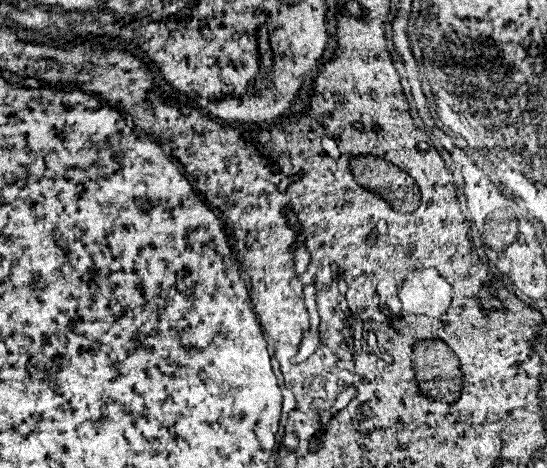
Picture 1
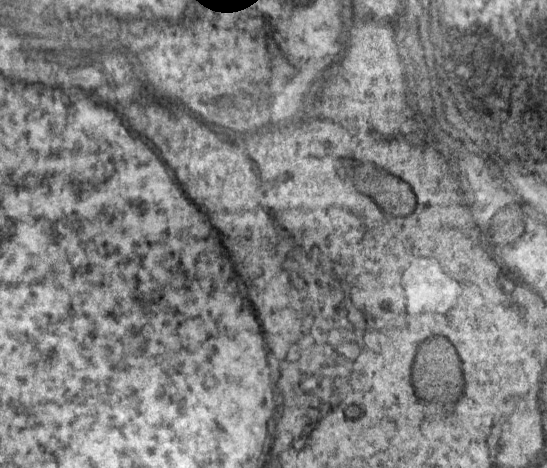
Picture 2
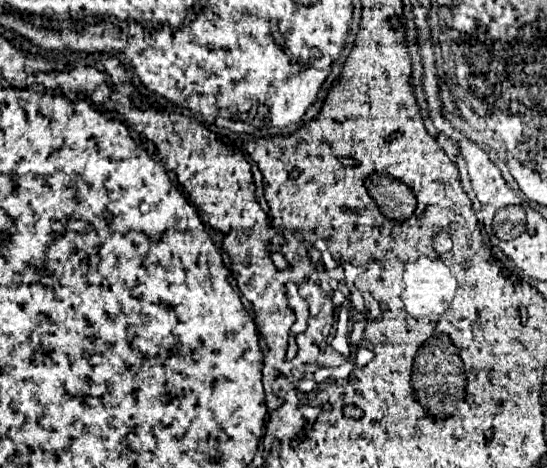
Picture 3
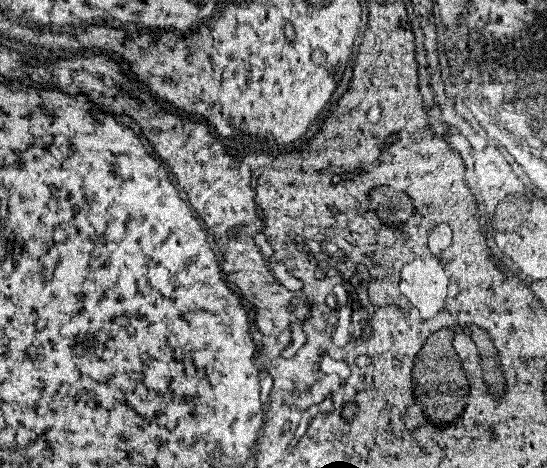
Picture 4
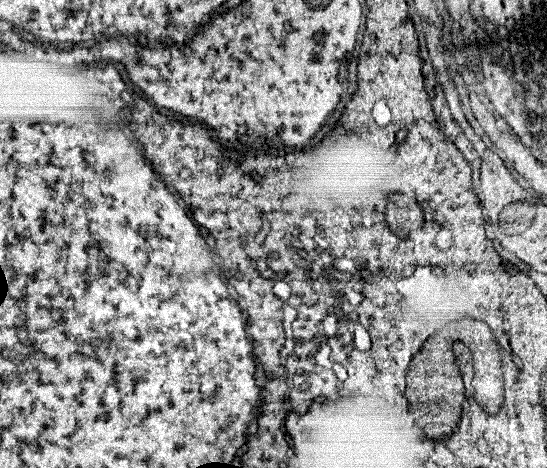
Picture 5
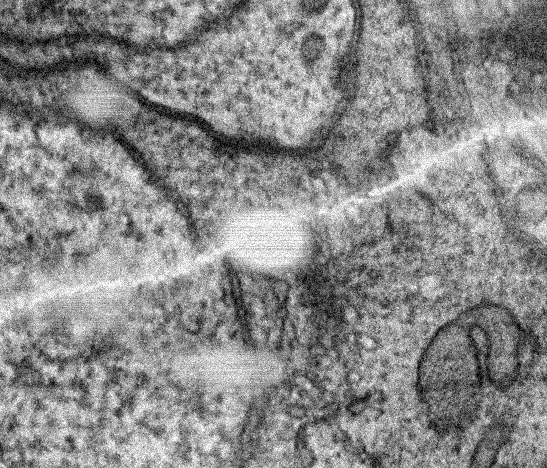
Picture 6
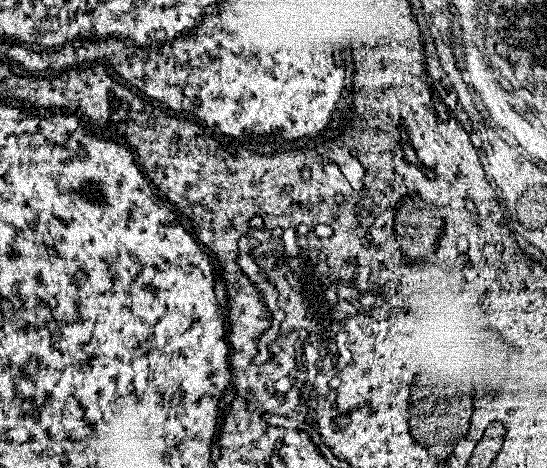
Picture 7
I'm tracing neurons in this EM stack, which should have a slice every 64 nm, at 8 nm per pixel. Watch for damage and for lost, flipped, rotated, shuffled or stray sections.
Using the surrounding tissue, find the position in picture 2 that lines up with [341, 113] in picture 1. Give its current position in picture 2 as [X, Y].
[335, 116]

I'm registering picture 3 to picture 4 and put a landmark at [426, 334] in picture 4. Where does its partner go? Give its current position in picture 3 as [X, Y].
[426, 336]

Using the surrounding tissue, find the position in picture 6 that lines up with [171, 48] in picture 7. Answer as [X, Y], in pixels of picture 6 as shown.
[174, 57]

